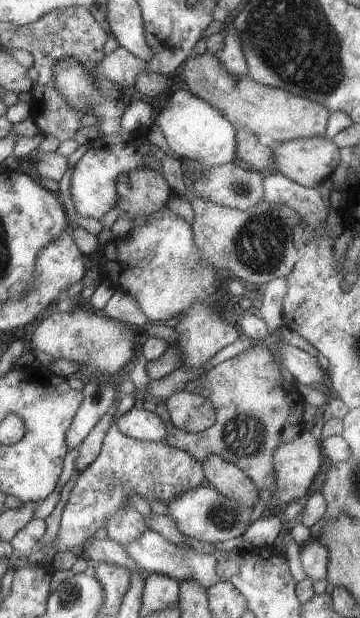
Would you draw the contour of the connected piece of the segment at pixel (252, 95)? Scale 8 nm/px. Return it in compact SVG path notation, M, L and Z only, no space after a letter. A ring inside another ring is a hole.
M206 51L189 57L180 69L182 81L194 95L213 104L234 125L244 125L263 140L279 144L296 138L324 136L331 112L318 102L294 95L286 90L257 82L249 73L235 76L224 67L224 62L216 54Z

